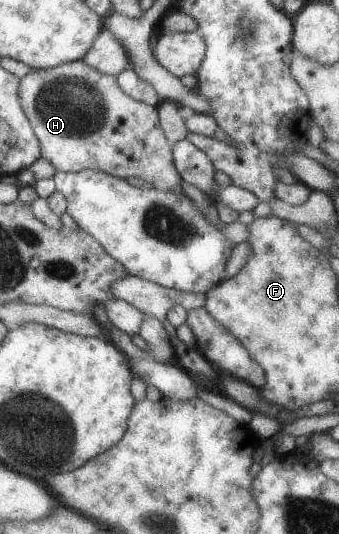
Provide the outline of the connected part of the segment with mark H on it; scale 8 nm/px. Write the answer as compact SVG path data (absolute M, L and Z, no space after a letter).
M76 60L43 70L31 69L19 79L17 94L22 111L39 141L41 157L47 159L56 172L100 170L122 179L140 177L147 186L162 191L182 192L181 177L171 156L172 145L160 127L156 107L126 95L116 83L115 76L100 73L82 60Z

